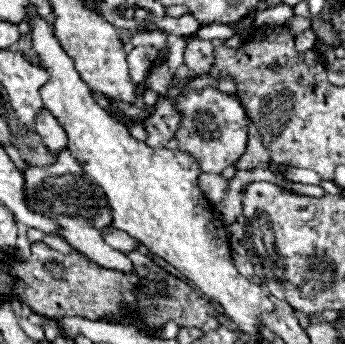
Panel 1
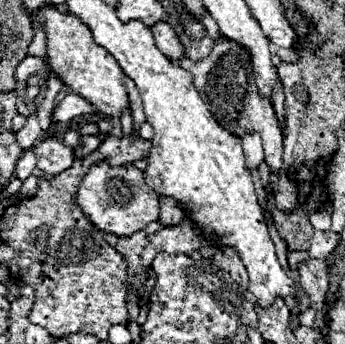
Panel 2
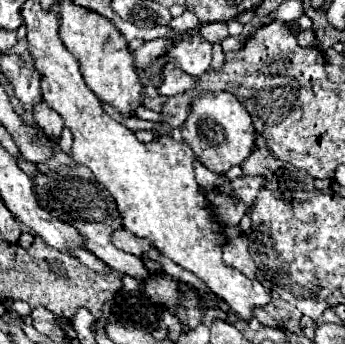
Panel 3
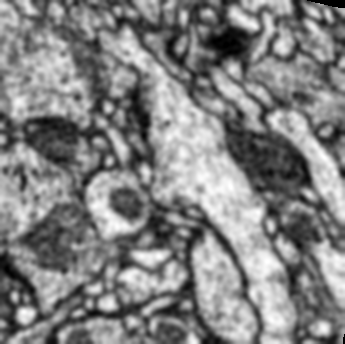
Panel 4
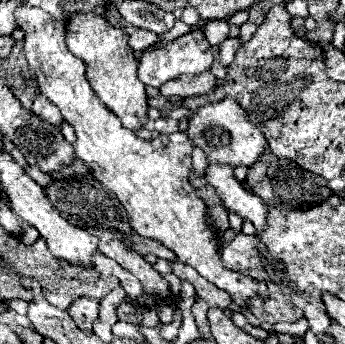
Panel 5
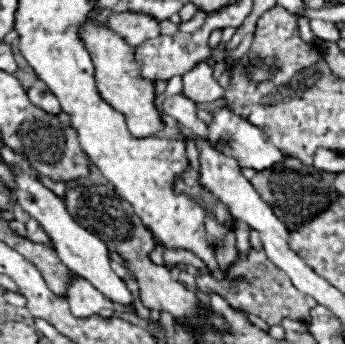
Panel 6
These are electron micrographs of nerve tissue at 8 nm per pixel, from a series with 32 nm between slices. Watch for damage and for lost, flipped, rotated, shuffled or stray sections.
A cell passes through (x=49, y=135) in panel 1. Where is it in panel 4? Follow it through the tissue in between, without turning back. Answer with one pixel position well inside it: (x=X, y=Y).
(x=290, y=252)

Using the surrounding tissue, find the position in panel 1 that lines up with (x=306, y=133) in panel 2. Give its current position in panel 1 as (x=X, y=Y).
(x=92, y=286)

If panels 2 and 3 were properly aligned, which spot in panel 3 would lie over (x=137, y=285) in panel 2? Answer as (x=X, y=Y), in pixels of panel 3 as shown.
(x=291, y=176)

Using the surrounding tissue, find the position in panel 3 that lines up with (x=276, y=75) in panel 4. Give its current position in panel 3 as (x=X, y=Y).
(x=86, y=285)

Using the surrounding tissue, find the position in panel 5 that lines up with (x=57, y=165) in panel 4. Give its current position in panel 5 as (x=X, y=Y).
(x=288, y=160)

